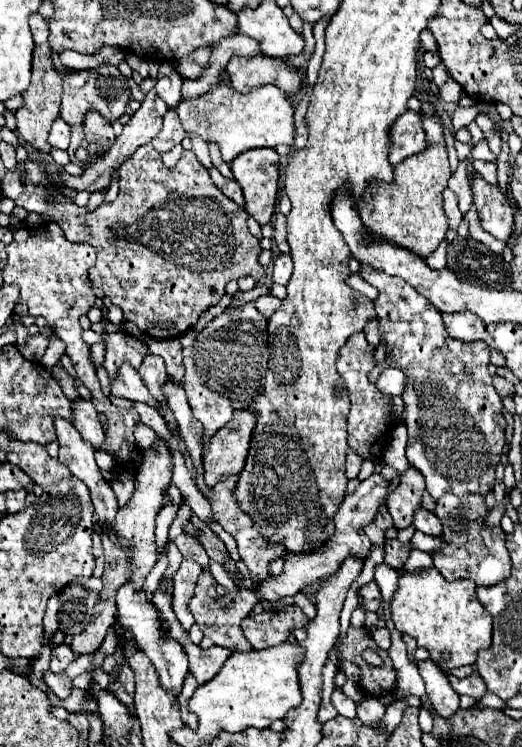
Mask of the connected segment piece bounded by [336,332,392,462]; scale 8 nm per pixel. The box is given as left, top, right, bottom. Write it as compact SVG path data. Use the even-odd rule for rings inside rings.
M358 332L356 336L350 336L350 340L342 346L340 358L338 358L338 372L346 382L348 394L350 394L350 414L348 414L348 446L362 456L364 460L378 462L384 454L388 434L390 434L390 412L392 412L392 396L382 394L376 384L368 380L368 372L376 366L374 358L376 348L372 348L364 336L364 332Z

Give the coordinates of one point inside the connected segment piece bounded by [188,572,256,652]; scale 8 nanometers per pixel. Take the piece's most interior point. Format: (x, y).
(219, 617)

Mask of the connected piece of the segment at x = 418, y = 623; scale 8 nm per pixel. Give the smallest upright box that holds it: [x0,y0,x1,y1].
[390,566,492,672]

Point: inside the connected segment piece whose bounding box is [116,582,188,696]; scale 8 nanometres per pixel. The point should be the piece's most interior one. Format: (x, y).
(136, 612)

